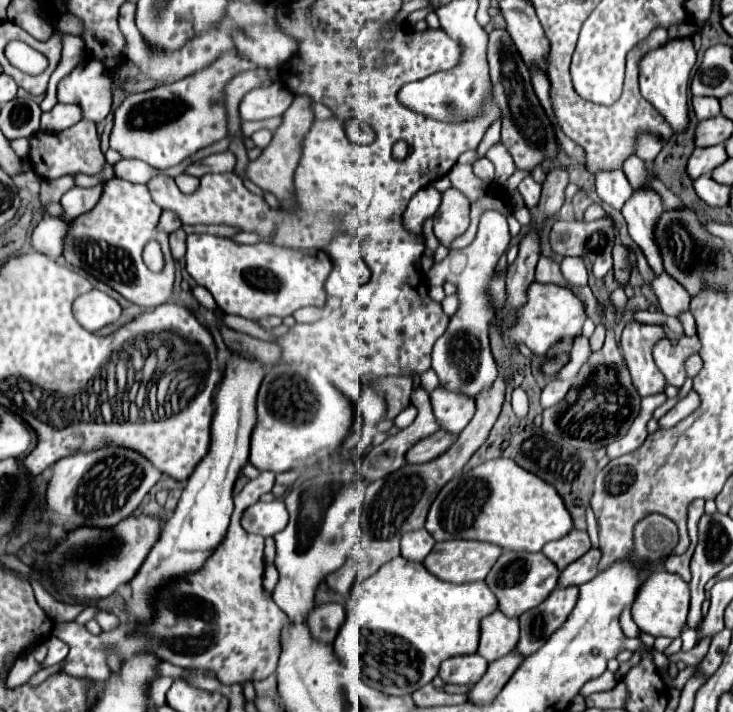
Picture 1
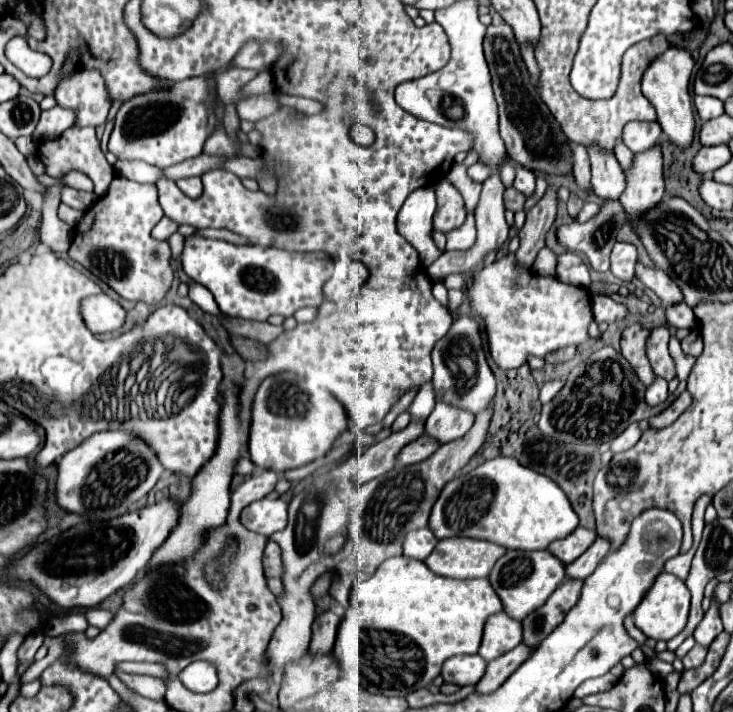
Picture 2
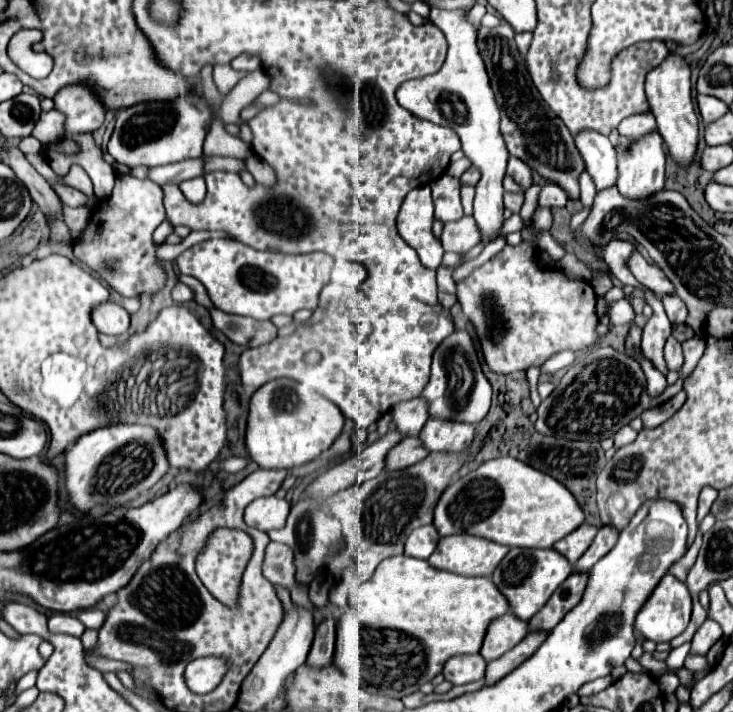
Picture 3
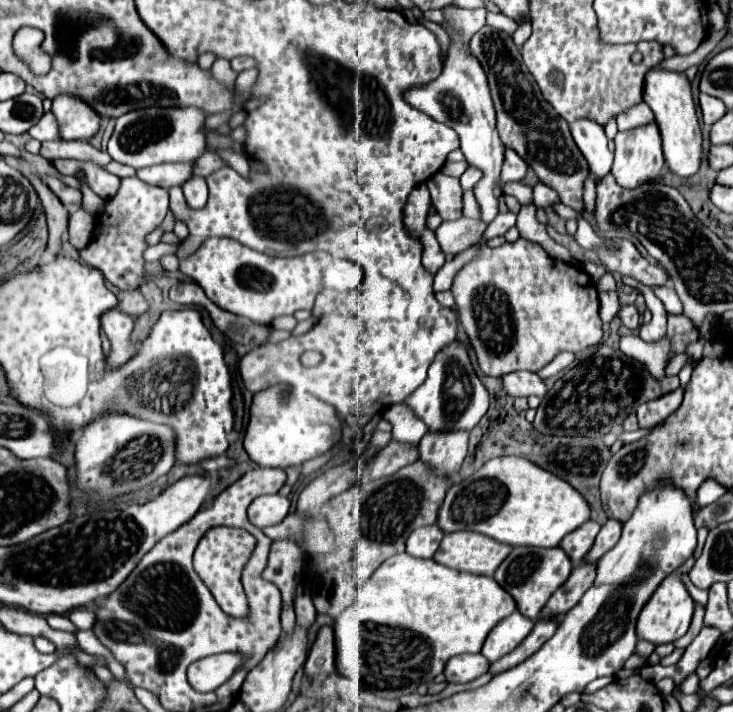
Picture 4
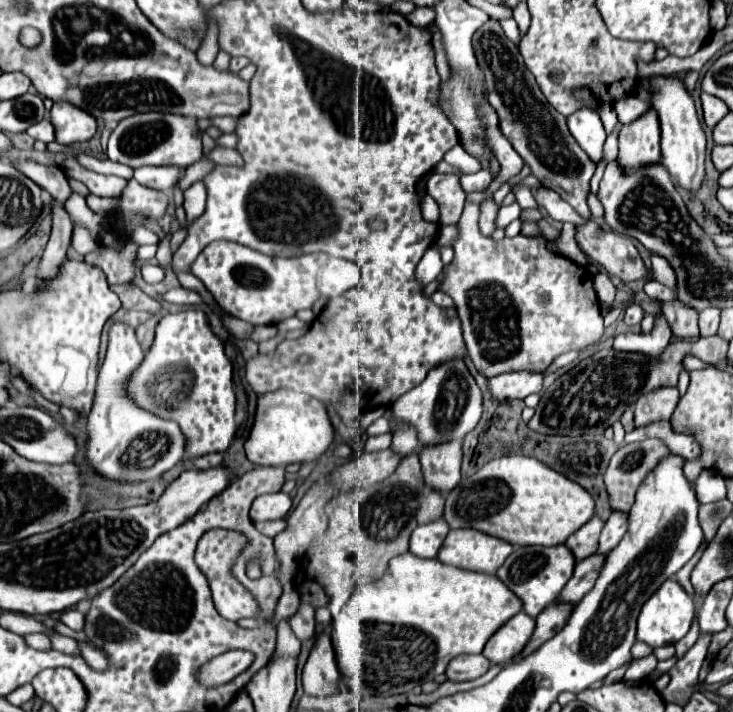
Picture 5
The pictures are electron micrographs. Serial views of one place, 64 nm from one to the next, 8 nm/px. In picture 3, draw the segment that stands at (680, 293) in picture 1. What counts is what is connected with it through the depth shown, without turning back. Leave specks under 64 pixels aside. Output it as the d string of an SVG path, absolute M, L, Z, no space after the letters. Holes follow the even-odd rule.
M634 252L632 258L628 260L628 268L636 276L636 280L642 286L646 286L648 290L652 290L654 294L658 294L658 296L674 294L674 284L668 280L668 276L664 276L664 272L660 272L660 268L656 268L656 264L648 264L638 252Z

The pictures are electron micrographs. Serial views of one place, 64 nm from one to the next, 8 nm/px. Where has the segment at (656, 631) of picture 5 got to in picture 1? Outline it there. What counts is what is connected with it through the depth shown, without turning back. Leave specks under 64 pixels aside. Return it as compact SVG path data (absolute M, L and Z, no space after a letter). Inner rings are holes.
M656 570L646 576L646 580L638 588L638 596L632 604L632 618L638 624L638 628L652 636L668 636L678 638L688 616L690 606L690 588L688 584L668 570Z

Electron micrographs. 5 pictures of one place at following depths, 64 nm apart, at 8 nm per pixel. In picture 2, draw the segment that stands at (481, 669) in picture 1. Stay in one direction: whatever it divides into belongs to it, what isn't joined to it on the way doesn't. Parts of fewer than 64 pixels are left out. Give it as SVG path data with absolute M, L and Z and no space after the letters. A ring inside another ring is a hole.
M478 654L472 656L452 656L442 666L444 682L452 682L458 686L476 684L486 672L486 660Z

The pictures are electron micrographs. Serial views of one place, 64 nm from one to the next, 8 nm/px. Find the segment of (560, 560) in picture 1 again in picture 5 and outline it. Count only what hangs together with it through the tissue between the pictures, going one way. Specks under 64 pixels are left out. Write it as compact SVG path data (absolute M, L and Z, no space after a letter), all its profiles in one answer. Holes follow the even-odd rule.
M594 516L592 520L588 520L588 524L584 524L584 528L580 528L572 536L568 536L568 540L564 544L570 548L570 552L574 554L574 558L578 562L596 552L596 544L598 544L602 526L604 526L604 522L598 516Z

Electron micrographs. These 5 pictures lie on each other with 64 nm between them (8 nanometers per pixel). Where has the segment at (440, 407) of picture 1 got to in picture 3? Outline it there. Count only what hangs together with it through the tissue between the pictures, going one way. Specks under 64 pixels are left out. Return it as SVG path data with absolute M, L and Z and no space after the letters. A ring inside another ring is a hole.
M428 418L424 428L420 430L420 438L424 446L434 452L434 450L464 450L472 436L474 436L474 424L470 422L454 422L446 418Z

